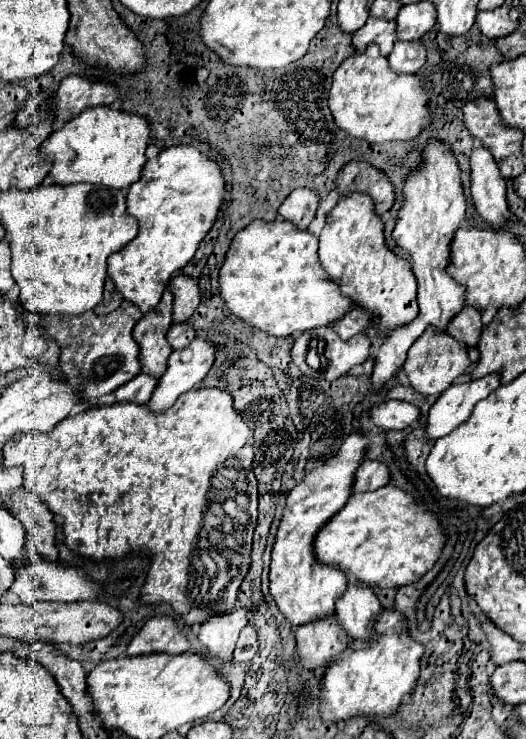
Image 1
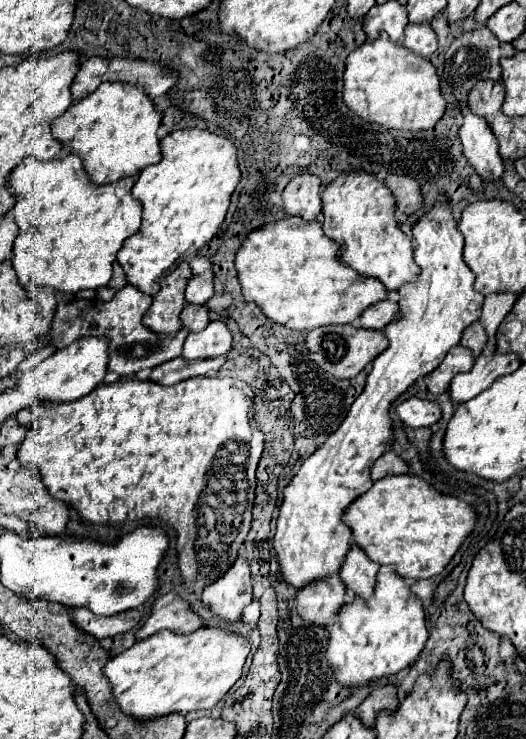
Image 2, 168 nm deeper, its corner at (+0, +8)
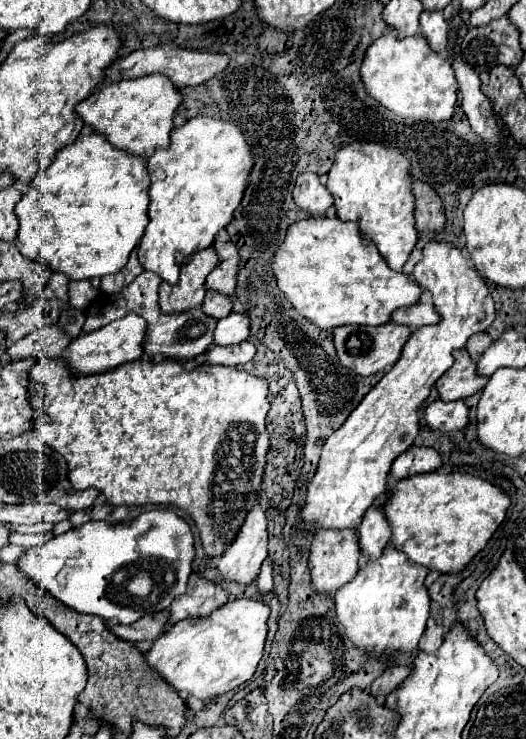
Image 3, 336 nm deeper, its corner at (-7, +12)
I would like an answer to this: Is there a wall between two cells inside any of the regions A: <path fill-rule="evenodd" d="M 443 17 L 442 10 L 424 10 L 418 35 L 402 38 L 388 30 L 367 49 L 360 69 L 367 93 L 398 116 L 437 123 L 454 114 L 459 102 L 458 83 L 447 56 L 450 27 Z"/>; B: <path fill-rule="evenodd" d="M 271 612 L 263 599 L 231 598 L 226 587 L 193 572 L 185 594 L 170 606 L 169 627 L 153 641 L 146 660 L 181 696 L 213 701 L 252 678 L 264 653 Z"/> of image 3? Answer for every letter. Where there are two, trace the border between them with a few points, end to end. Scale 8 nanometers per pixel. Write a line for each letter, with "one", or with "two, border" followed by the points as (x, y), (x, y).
A: two, border (420, 33), (426, 38), (428, 44), (433, 49), (441, 54), (446, 54)
B: two, border (231, 598), (205, 616), (186, 617), (169, 626)

